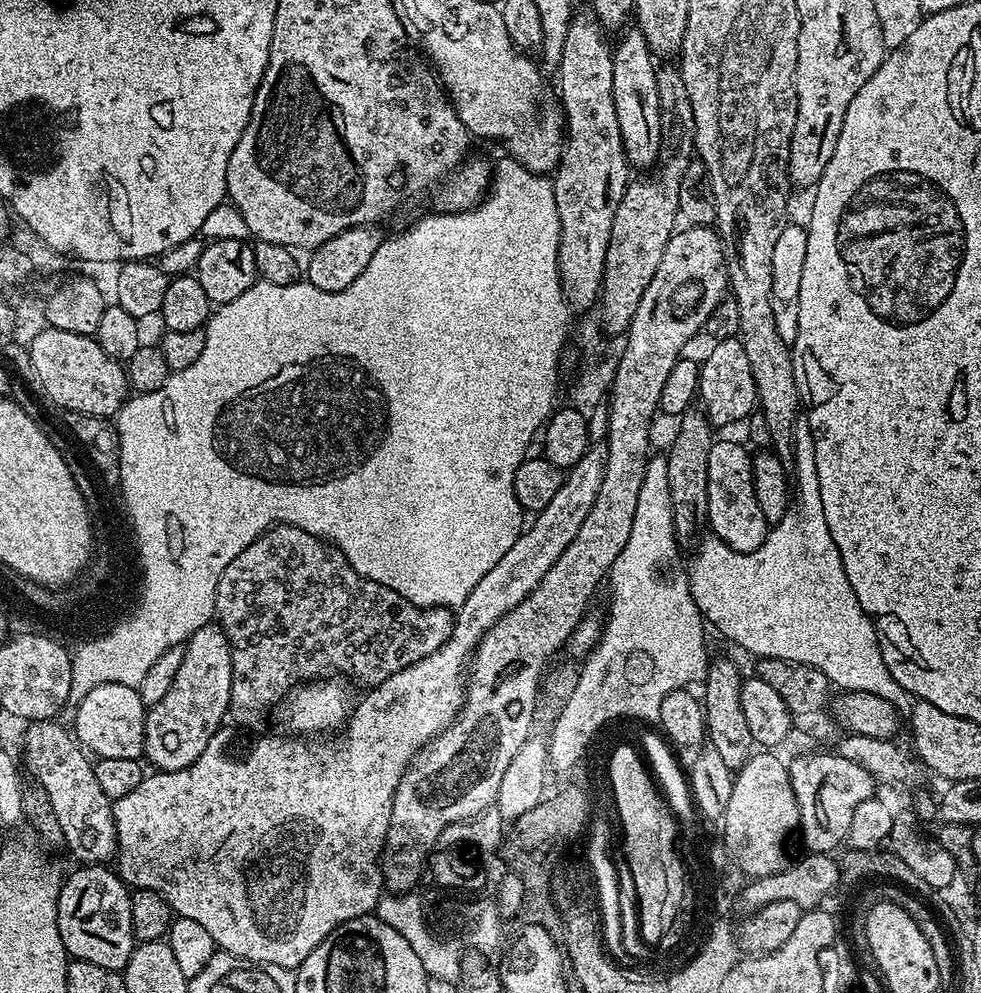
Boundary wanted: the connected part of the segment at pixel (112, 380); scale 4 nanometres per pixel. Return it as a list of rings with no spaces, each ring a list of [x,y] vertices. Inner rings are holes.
[[[45,326],[27,345],[35,372],[34,380],[64,412],[80,412],[89,417],[115,417],[129,399],[128,374],[125,365],[111,360],[91,336],[66,334],[66,330]]]

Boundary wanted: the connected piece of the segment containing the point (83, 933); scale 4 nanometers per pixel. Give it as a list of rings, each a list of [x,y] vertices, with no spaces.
[[[90,864],[76,869],[77,872],[63,877],[58,894],[56,921],[64,949],[71,959],[94,962],[94,966],[120,972],[130,962],[134,947],[131,928],[133,893],[111,867]]]

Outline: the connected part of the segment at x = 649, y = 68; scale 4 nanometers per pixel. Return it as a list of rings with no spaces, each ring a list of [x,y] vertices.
[[[629,27],[624,34],[620,41],[615,41],[612,49],[614,110],[618,110],[618,126],[622,130],[622,142],[629,165],[633,169],[640,168],[636,170],[648,170],[655,165],[659,157],[662,138],[656,77],[658,64],[638,27]]]

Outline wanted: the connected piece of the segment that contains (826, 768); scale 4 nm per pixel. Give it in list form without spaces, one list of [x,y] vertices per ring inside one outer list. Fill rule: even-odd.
[[[816,752],[813,756],[796,756],[788,764],[790,786],[800,811],[798,836],[804,839],[809,853],[832,854],[847,837],[850,818],[858,808],[858,802],[866,802],[874,794],[874,781],[864,767],[850,758],[828,752]]]

